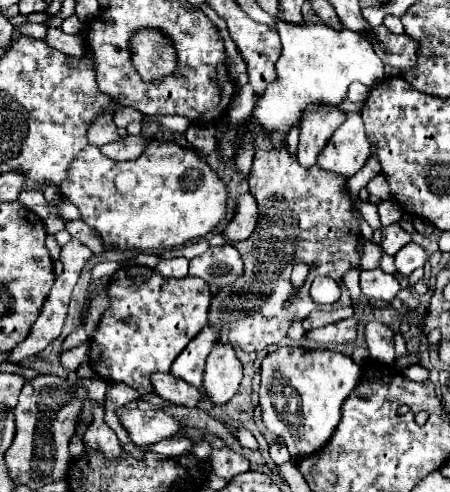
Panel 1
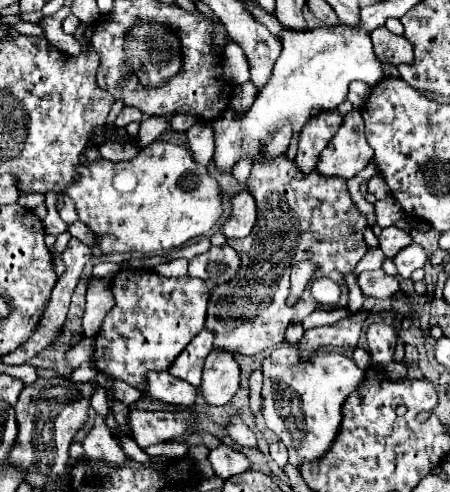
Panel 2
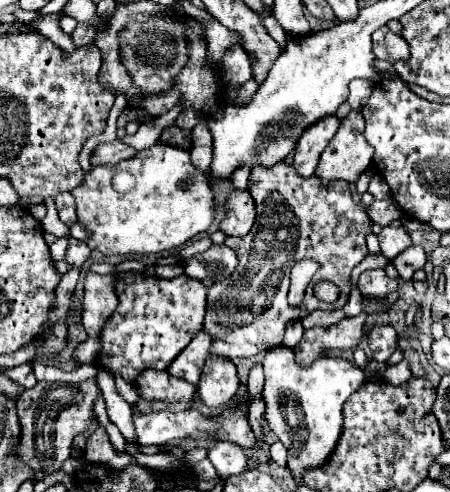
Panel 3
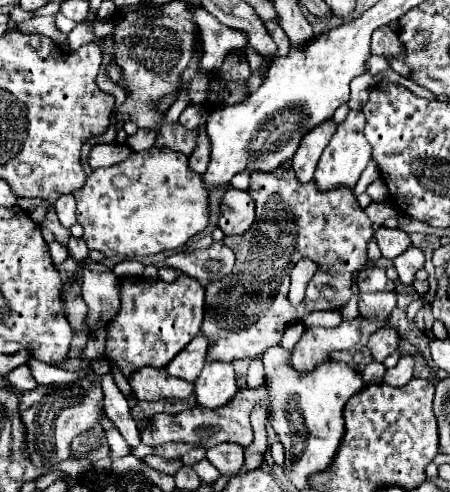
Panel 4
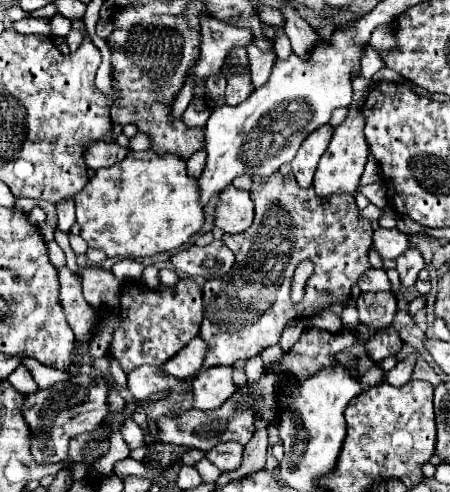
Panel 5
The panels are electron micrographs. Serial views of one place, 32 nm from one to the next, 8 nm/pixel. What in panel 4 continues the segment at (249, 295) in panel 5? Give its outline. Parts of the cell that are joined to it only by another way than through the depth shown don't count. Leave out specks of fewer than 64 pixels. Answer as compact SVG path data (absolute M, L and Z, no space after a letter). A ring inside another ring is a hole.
M276 168L276 172L264 174L254 172L250 174L250 196L256 202L256 220L254 224L242 234L242 236L224 236L224 244L236 254L236 266L232 274L218 282L210 282L206 286L206 314L202 322L202 334L208 338L208 356L206 362L232 362L236 358L256 358L266 348L280 344L282 332L286 324L294 322L298 318L298 308L290 306L288 302L288 288L290 288L290 270L296 266L298 260L310 258L318 264L316 274L312 276L308 284L308 292L314 292L314 300L318 300L320 290L324 286L330 286L336 290L334 298L330 300L330 308L344 306L352 292L350 286L358 272L362 272L368 264L366 248L370 238L374 236L372 220L364 214L364 210L358 206L356 196L348 192L346 188L336 188L336 192L316 192L316 184L300 184L292 170L284 174L282 168Z

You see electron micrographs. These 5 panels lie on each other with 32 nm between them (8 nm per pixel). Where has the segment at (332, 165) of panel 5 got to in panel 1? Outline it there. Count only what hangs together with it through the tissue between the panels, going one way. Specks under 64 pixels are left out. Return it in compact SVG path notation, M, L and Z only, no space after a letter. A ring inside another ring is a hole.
M360 112L346 114L344 124L328 140L326 148L318 156L318 166L326 172L340 174L344 178L354 176L372 154L368 138L364 134L364 122Z

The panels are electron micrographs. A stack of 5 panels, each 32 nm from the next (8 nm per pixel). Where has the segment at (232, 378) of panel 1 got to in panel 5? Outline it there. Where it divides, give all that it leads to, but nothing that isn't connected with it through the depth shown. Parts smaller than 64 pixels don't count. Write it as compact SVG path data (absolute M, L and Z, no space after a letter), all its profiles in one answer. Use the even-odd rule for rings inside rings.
M220 366L220 368L208 368L208 372L202 372L194 382L192 382L192 392L194 392L194 402L192 408L198 410L214 410L228 400L234 392L234 382L232 382L232 368Z

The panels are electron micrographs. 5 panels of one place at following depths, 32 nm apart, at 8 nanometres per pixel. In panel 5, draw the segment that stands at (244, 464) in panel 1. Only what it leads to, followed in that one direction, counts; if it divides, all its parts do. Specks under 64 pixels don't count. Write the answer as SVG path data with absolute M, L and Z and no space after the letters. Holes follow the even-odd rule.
M224 442L224 444L218 444L216 448L208 450L206 458L214 466L218 466L222 472L236 470L242 464L242 448L244 446L238 442Z

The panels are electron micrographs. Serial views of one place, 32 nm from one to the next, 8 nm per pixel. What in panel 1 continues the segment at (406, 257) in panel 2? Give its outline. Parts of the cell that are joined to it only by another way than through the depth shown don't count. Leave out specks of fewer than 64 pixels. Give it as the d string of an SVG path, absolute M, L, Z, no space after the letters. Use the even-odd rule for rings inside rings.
M410 242L408 246L404 246L404 248L394 256L396 268L398 268L398 272L400 272L402 276L410 276L416 268L422 268L424 262L426 262L426 258L428 258L428 254L424 252L424 248L418 246L418 244L414 244L414 242Z

